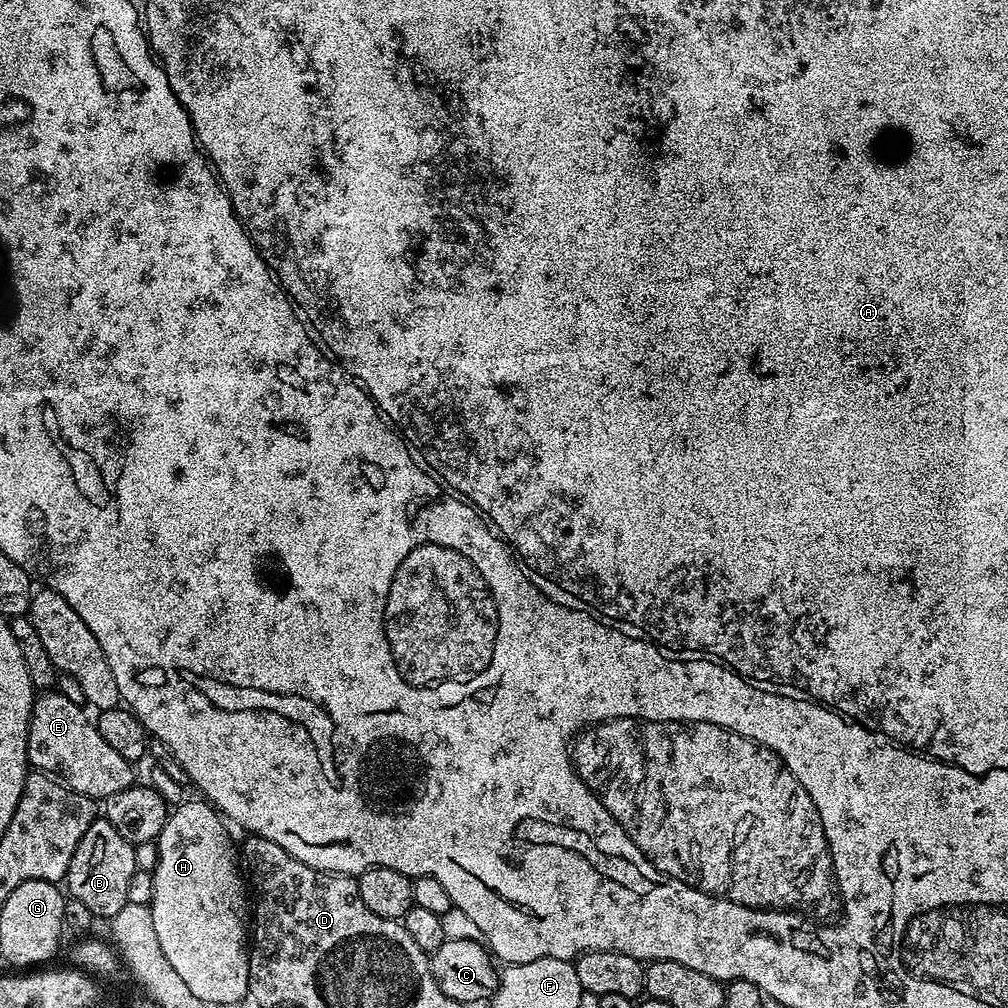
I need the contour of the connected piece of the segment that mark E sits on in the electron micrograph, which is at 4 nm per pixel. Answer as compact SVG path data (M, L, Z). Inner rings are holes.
M59 690L41 691L32 701L32 713L28 723L28 762L33 769L59 778L79 796L91 796L97 802L104 802L109 796L118 794L134 784L134 768L102 738L93 717L88 717L84 711L81 705L70 702L70 698L63 696Z

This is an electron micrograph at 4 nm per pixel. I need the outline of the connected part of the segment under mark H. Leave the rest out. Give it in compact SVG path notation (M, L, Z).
M195 798L188 800L171 809L168 821L164 823L164 829L156 837L156 849L158 850L158 866L151 873L154 882L154 894L152 895L151 910L154 918L154 934L158 934L158 946L162 946L162 954L166 954L166 962L174 966L174 971L186 986L190 986L190 994L198 998L204 1005L212 1004L236 1004L240 999L248 996L248 947L250 944L250 892L246 887L245 877L242 875L242 864L238 859L238 848L232 845L232 836L228 833L229 825L222 819L219 811L213 808L207 800Z

